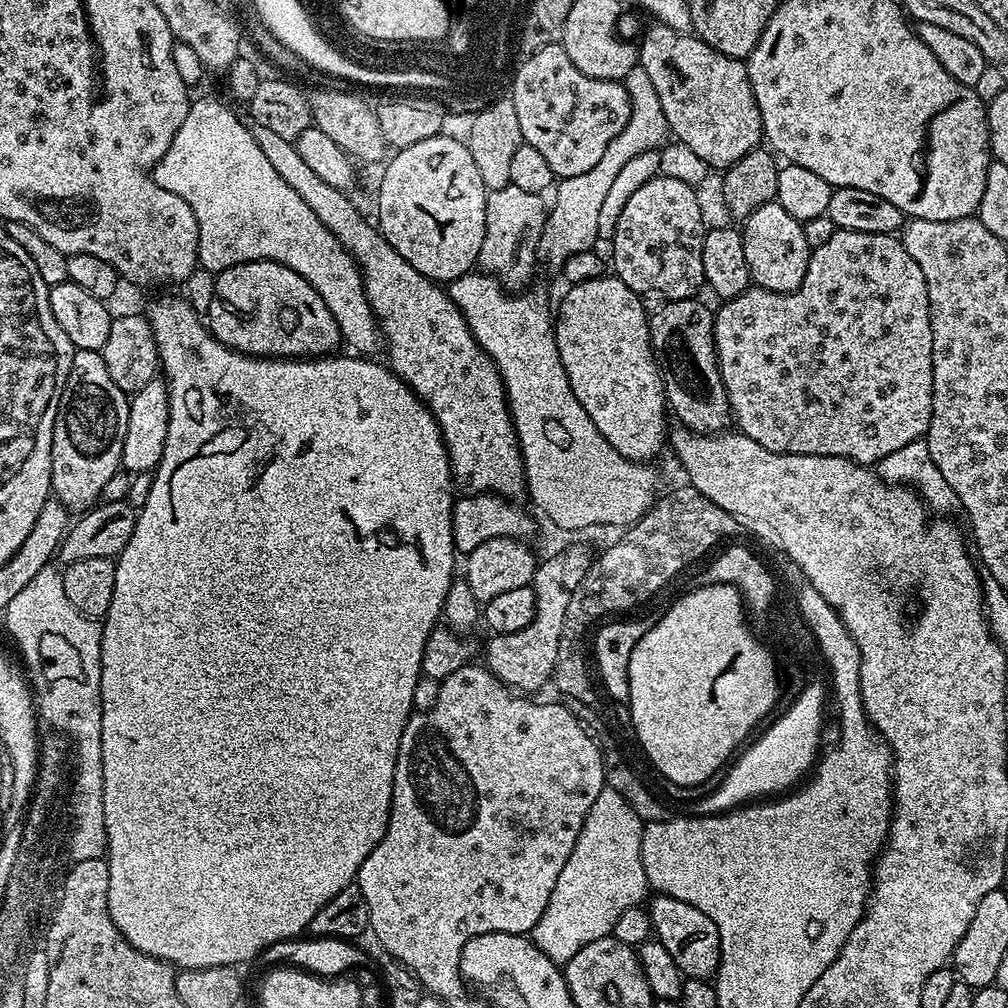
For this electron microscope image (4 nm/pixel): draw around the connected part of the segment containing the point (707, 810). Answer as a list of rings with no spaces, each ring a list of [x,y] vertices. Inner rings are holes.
[[[815,682],[806,686],[796,699],[788,704],[789,708],[756,741],[753,739],[735,757],[731,767],[719,777],[716,789],[701,795],[699,799],[687,801],[687,815],[719,816],[721,812],[731,812],[749,802],[791,789],[797,783],[795,780],[813,767],[818,756],[816,747],[820,744],[820,723],[824,720],[824,688],[820,684]]]

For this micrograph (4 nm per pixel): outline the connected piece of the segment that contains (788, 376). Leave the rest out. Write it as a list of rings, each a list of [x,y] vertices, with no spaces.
[[[838,228],[822,246],[811,249],[806,278],[793,292],[775,292],[750,286],[732,300],[723,301],[715,309],[712,337],[716,343],[716,357],[728,395],[728,407],[735,427],[745,436],[754,438],[758,446],[778,454],[806,454],[846,458],[865,466],[879,465],[886,454],[902,450],[910,442],[927,437],[932,417],[932,315],[922,278],[922,266],[906,254],[906,246],[895,235],[862,234],[858,230]]]

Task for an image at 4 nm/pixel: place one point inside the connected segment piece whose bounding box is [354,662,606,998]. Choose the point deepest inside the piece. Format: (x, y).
(491, 790)

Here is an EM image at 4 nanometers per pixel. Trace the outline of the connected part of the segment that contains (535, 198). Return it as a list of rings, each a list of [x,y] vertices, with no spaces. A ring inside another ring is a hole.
[[[513,184],[489,192],[486,200],[486,234],[477,260],[483,271],[510,286],[520,286],[529,280],[534,266],[538,264],[537,246],[547,220],[548,204],[544,199],[542,194],[530,194]]]

